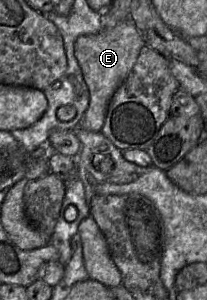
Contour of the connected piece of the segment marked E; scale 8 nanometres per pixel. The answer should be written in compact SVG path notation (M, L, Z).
M131 20L119 22L113 27L104 27L97 34L81 35L77 38L74 44L75 57L90 96L88 108L78 126L93 132L102 130L110 101L128 77L145 44L145 40Z

